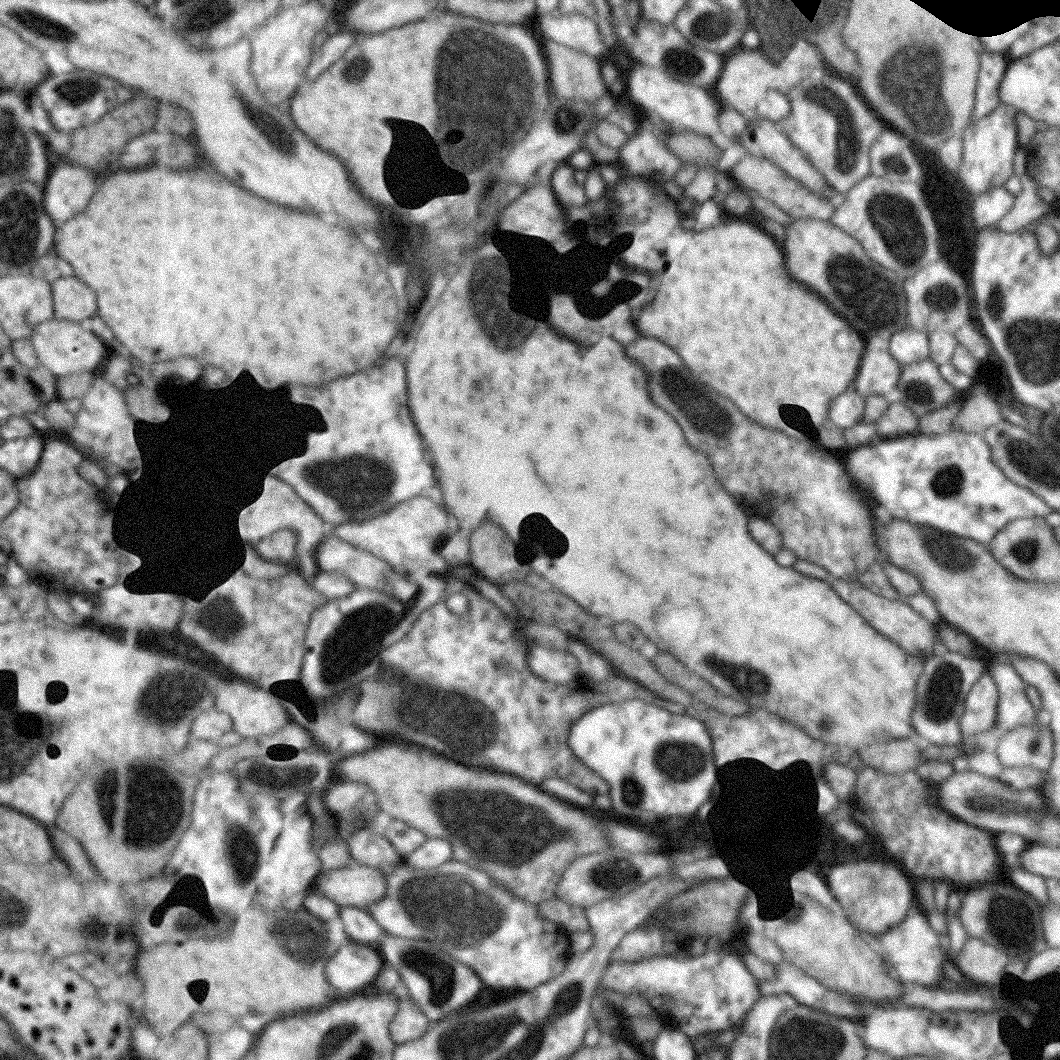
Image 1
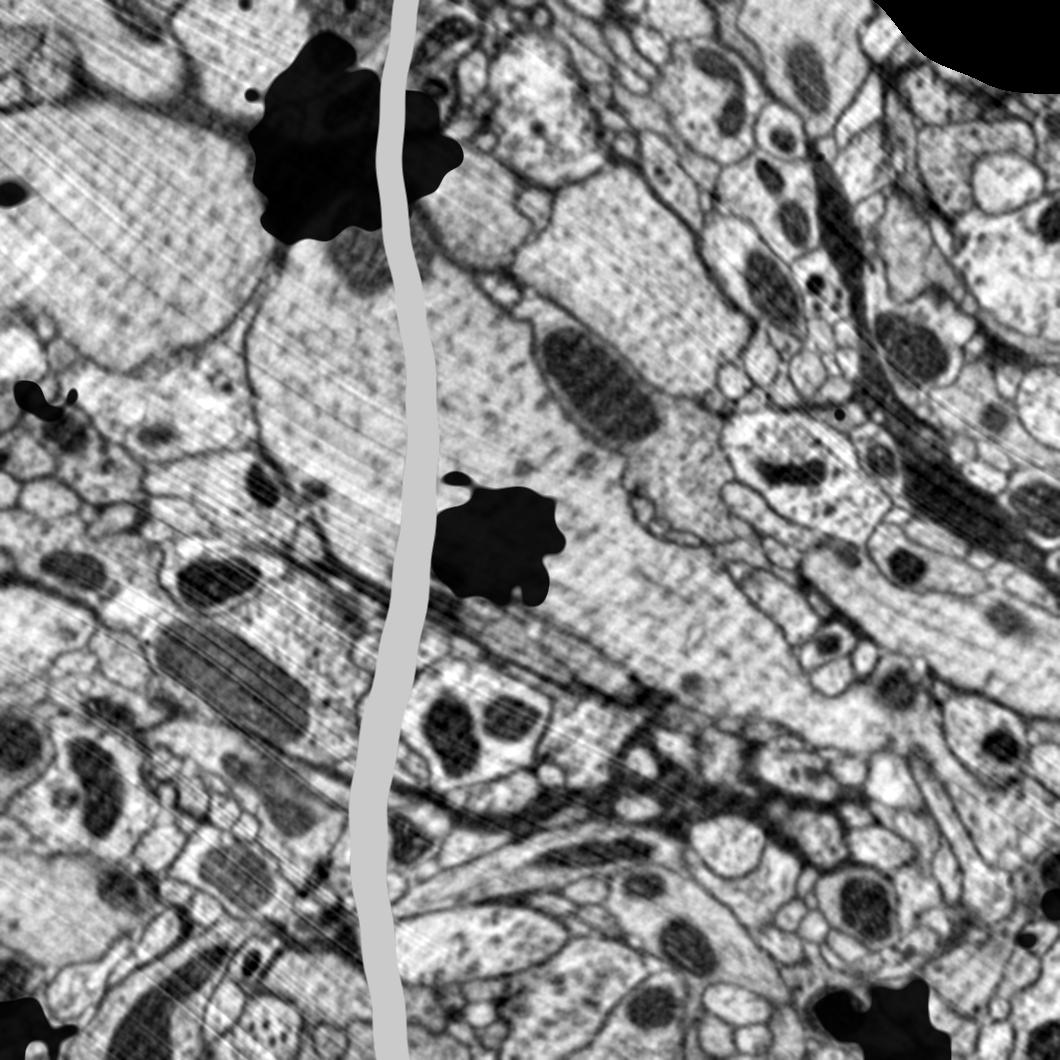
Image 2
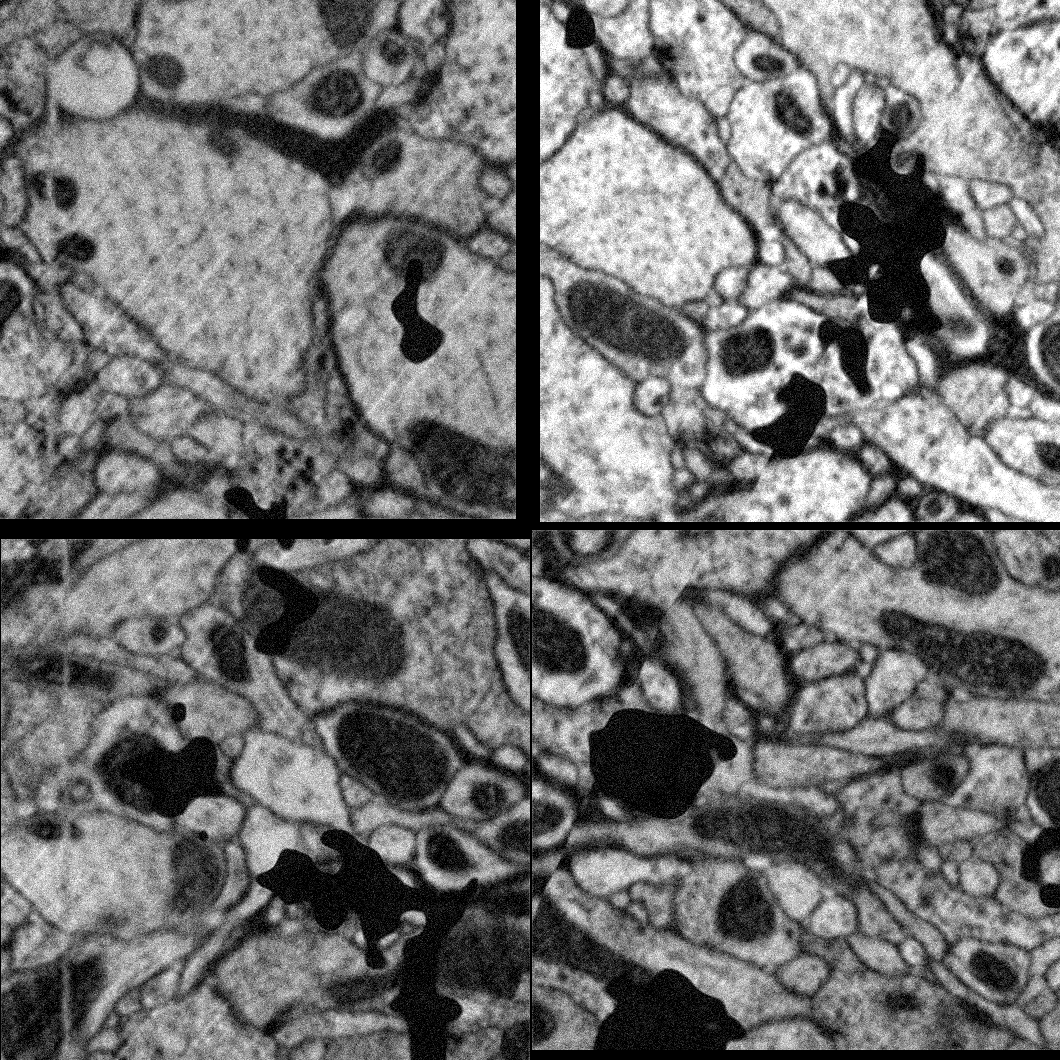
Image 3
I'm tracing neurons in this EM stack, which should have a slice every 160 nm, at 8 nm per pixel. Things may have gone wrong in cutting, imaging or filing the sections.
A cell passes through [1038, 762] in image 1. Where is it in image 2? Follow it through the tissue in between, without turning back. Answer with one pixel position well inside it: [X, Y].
[891, 783]

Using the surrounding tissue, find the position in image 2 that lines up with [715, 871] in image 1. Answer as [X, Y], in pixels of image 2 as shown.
[545, 831]

